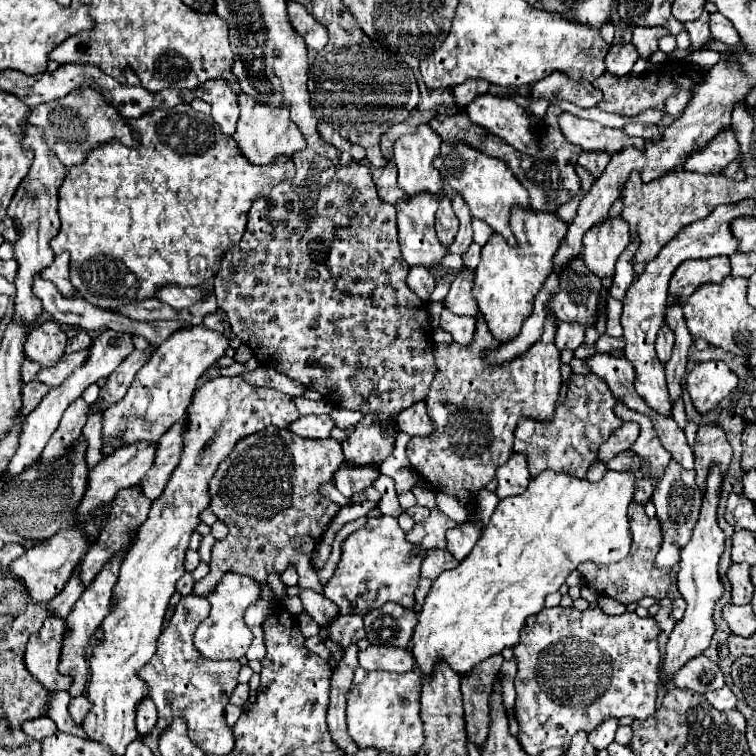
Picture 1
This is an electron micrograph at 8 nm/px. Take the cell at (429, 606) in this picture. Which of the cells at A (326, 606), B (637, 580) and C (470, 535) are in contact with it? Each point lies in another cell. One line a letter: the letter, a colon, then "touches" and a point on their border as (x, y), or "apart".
A: apart
B: touches (629, 546)
C: touches (472, 547)

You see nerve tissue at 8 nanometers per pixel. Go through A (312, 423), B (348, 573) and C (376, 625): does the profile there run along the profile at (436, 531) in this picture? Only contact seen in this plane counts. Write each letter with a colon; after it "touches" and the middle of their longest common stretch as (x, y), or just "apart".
A: apart
B: touches (414, 544)
C: apart

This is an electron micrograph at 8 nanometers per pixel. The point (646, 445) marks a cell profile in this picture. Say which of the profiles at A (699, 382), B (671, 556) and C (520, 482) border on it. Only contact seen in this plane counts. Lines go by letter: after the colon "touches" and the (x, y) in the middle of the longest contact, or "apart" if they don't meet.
A: apart
B: touches (663, 472)
C: apart

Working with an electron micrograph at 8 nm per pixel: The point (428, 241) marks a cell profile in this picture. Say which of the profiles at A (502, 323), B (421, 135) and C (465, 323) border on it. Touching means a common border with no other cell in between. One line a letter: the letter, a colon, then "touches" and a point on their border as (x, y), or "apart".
A: apart
B: touches (424, 192)
C: apart

